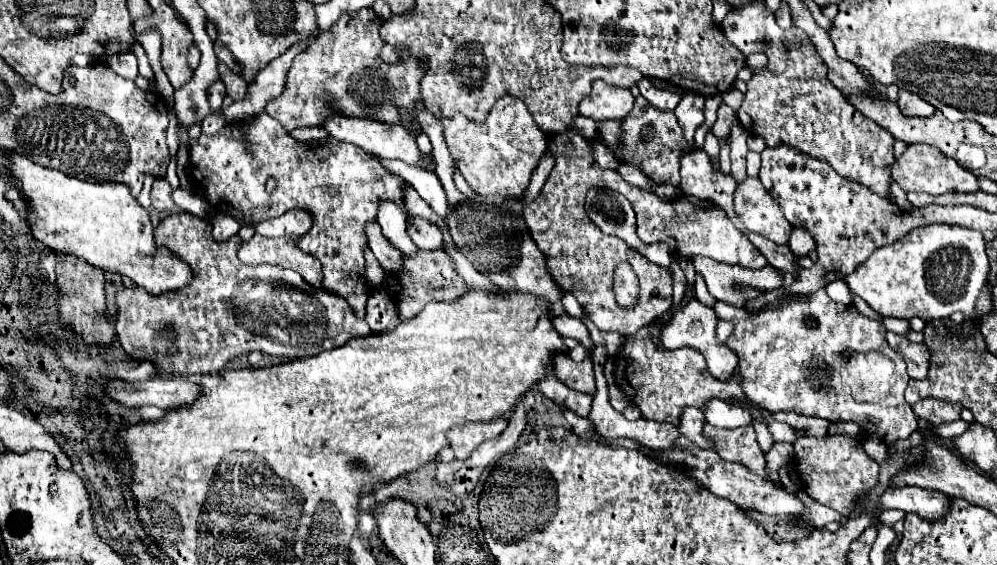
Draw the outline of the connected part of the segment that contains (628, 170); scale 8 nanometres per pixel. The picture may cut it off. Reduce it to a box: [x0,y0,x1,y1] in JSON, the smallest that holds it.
[617,163,653,192]

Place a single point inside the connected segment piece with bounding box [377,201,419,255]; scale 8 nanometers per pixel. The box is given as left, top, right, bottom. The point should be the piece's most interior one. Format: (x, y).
(392, 221)

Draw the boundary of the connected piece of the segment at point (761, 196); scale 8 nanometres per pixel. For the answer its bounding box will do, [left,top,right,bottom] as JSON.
[733,177,793,245]

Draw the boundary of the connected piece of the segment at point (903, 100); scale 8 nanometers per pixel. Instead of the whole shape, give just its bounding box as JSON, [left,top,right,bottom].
[897,91,935,117]

